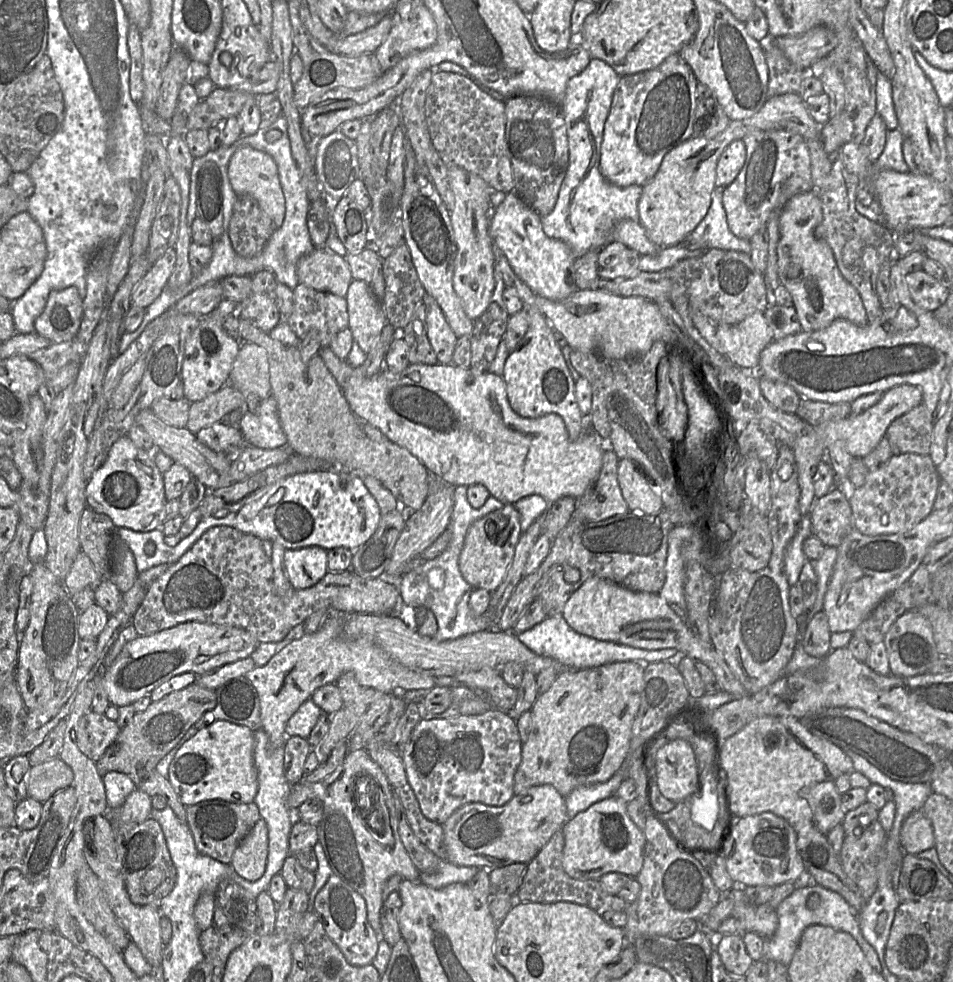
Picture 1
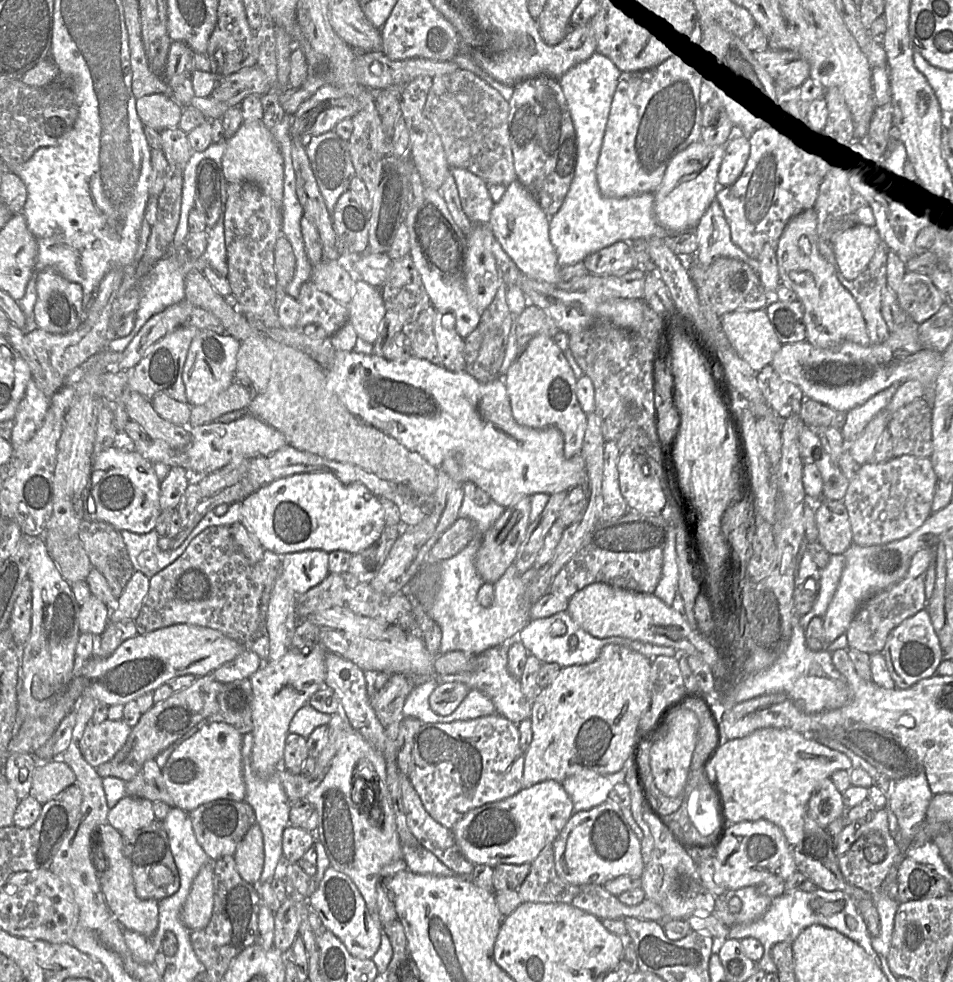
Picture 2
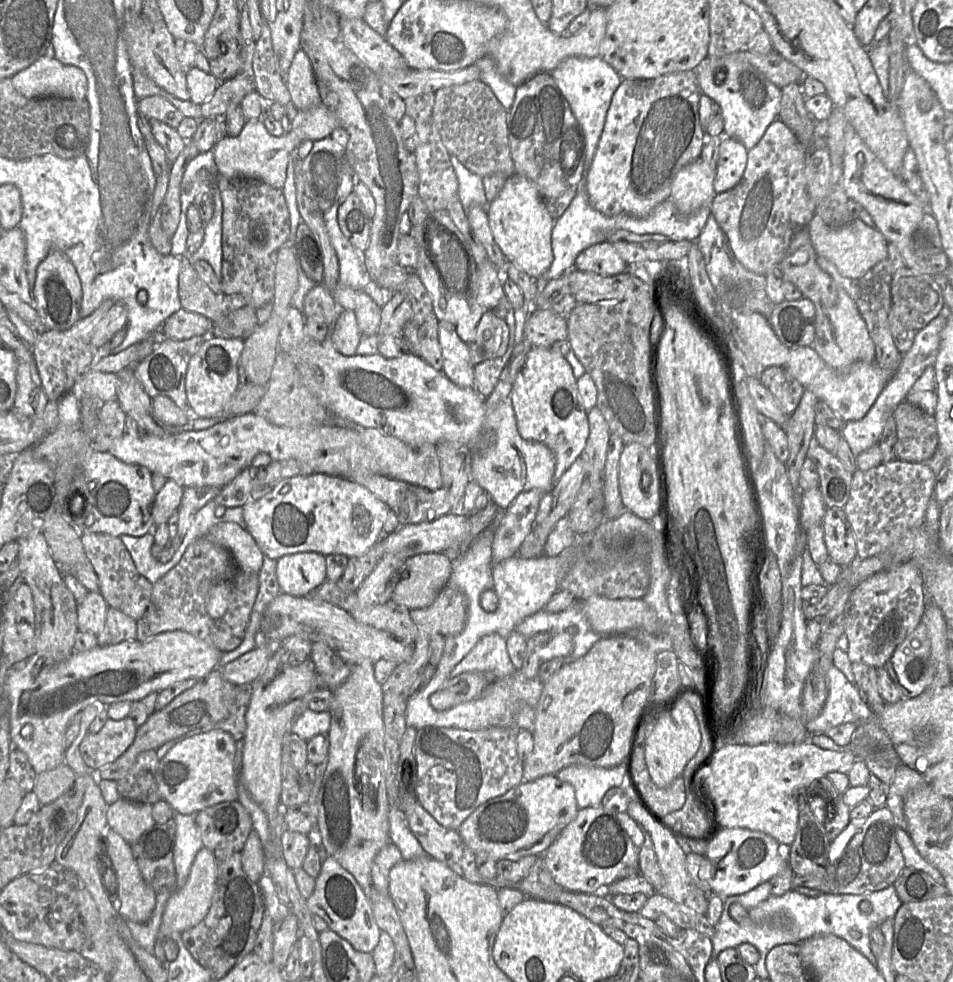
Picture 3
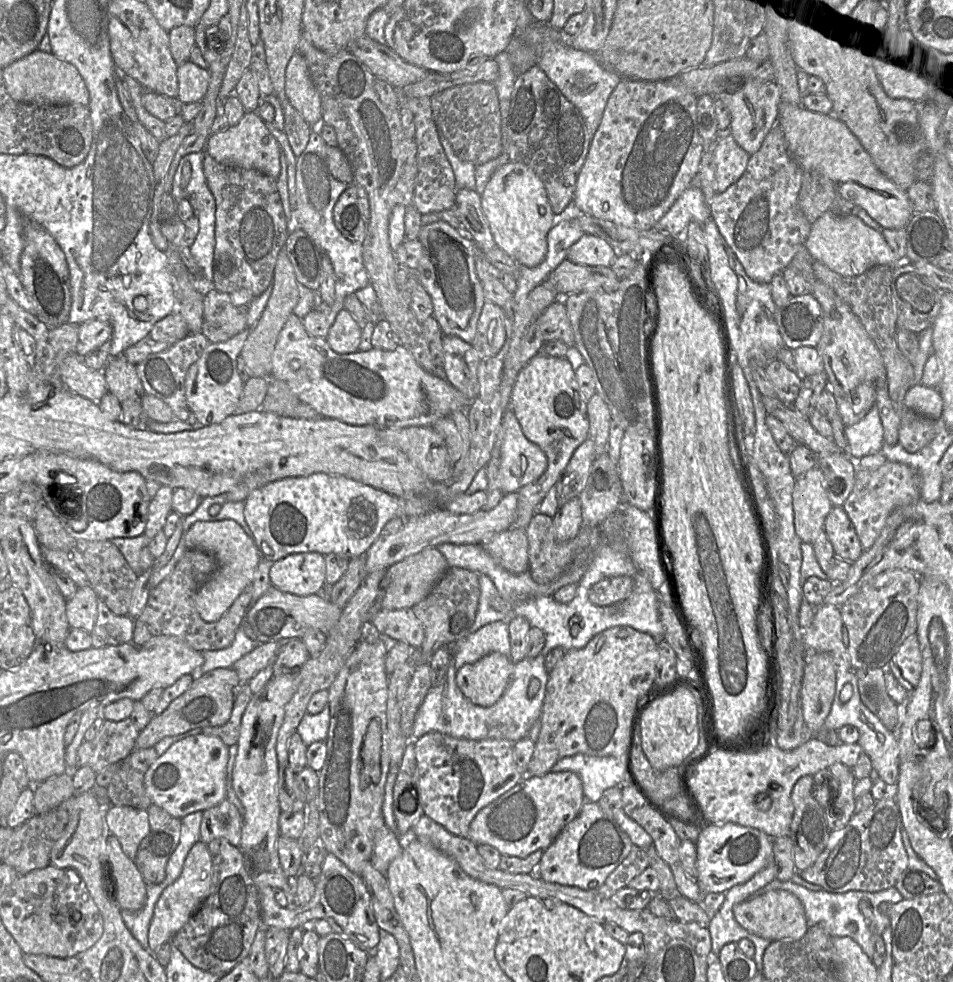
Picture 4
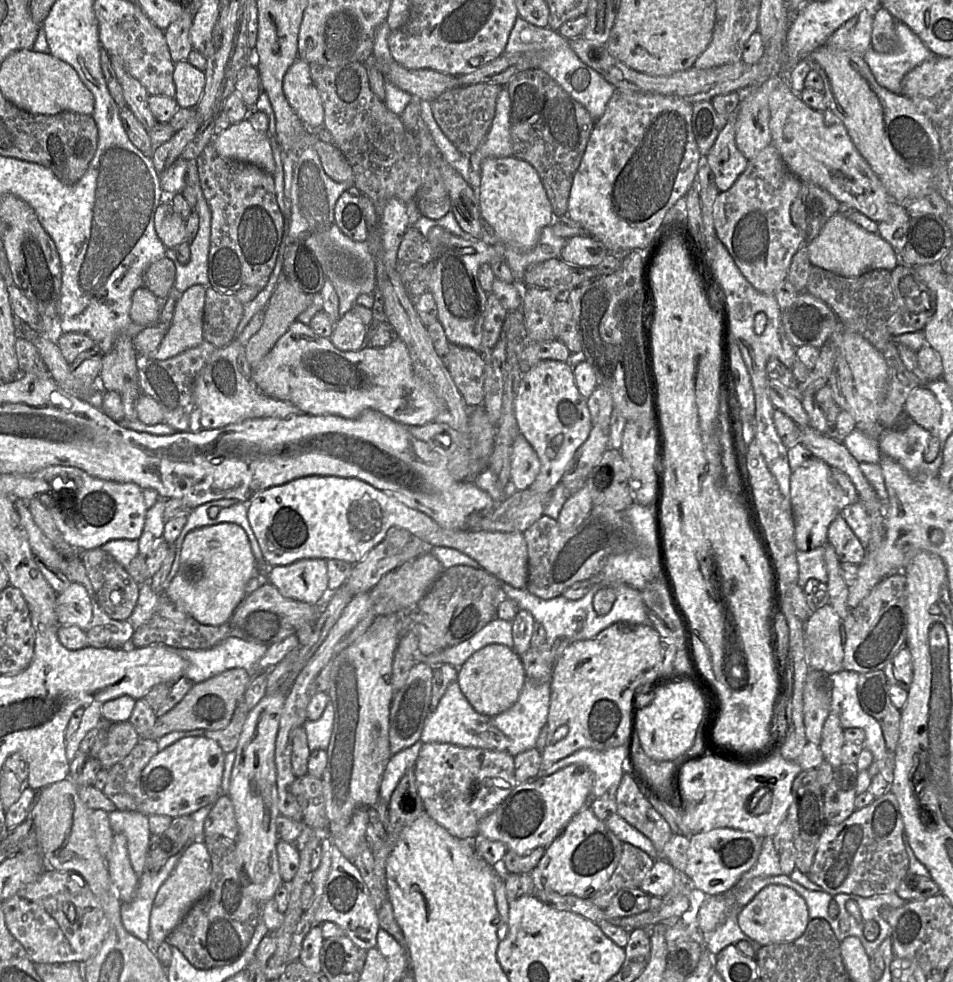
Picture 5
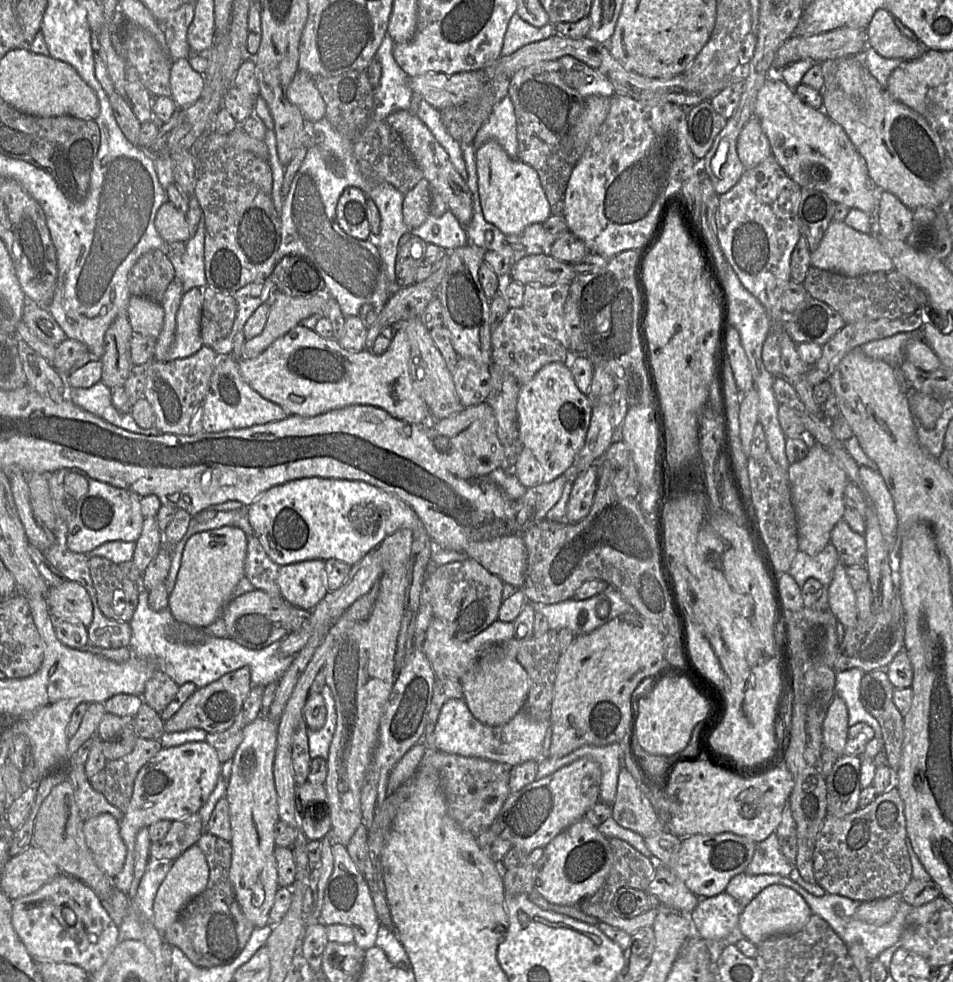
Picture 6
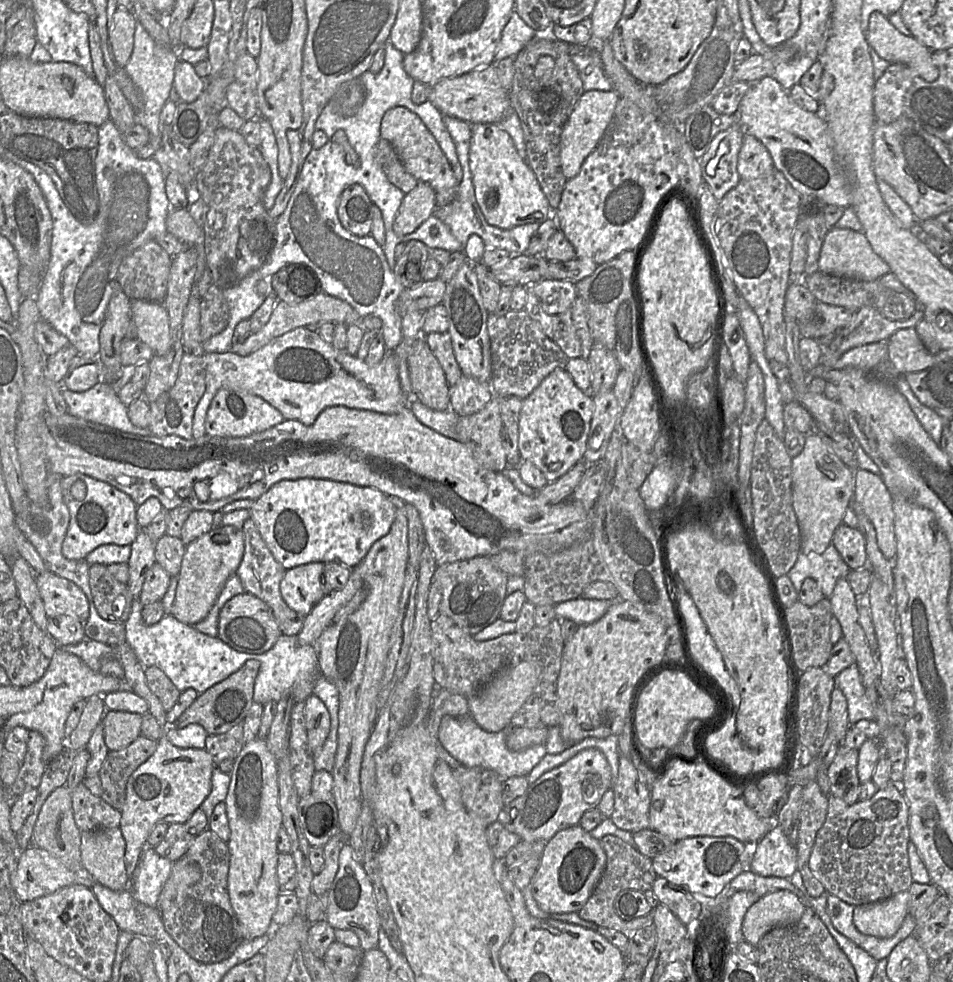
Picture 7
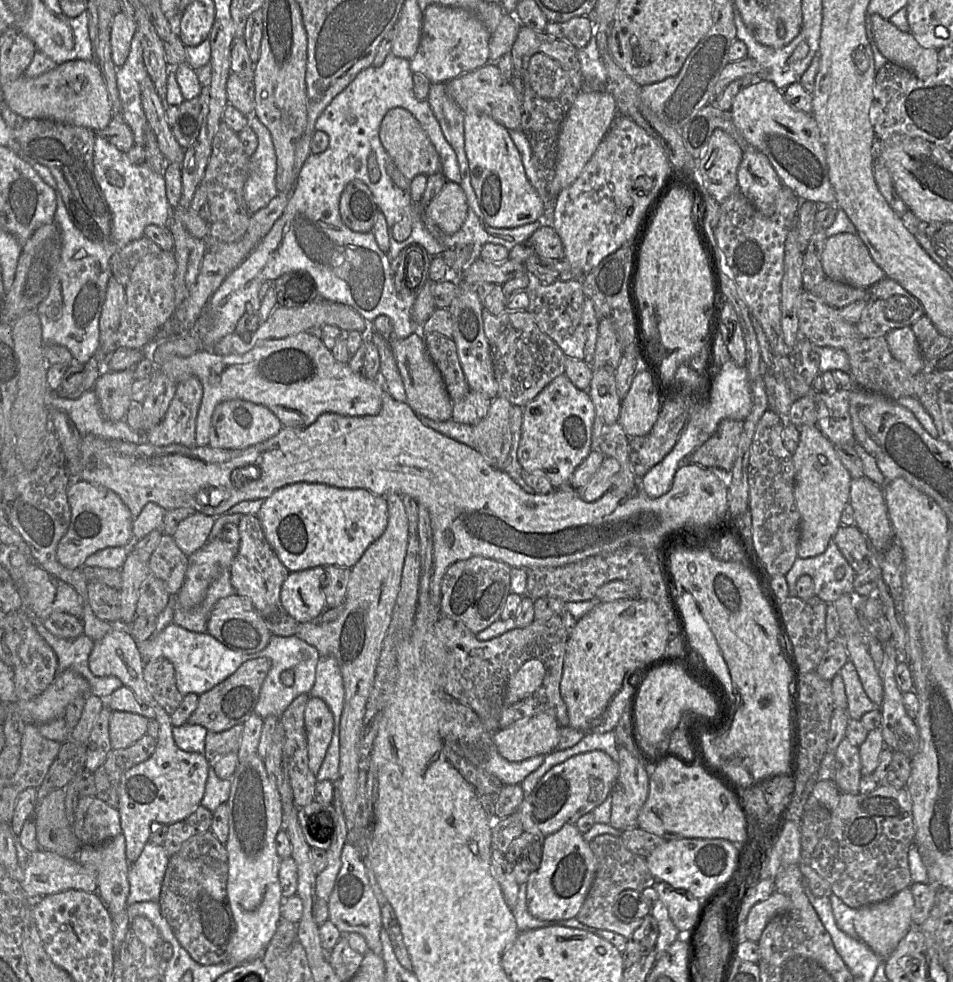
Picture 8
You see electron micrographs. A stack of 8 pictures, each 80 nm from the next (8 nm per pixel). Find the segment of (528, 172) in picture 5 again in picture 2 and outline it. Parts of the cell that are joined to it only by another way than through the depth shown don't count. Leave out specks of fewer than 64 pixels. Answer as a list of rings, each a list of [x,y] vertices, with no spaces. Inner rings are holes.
[[[515,180],[506,186],[500,201],[493,205],[488,227],[523,275],[555,285],[561,268],[549,239],[549,220],[550,217],[544,213],[533,195]]]

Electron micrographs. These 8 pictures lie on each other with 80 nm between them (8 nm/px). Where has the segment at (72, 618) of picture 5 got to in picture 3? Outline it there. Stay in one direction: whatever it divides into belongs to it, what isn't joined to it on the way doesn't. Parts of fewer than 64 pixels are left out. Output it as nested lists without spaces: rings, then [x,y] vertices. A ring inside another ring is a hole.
[[[88,592],[77,604],[78,629],[98,635],[104,628],[108,608],[100,592]]]

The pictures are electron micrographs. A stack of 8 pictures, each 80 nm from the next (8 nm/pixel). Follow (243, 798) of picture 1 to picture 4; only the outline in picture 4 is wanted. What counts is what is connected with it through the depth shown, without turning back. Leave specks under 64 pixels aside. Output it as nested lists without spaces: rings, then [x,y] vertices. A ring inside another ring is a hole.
[[[197,734],[173,743],[154,761],[144,776],[144,786],[152,805],[167,811],[171,817],[182,819],[197,812],[205,811],[226,799],[226,775],[229,759],[229,747],[216,736]]]

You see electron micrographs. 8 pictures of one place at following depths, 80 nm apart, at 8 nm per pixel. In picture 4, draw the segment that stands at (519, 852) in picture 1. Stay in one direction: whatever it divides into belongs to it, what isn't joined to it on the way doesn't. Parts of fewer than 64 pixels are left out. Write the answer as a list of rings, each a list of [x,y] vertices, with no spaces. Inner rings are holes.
[[[571,771],[548,772],[542,776],[524,776],[512,789],[482,808],[469,826],[468,838],[476,845],[488,844],[503,856],[525,858],[536,850],[545,850],[580,812],[585,797],[580,777]]]

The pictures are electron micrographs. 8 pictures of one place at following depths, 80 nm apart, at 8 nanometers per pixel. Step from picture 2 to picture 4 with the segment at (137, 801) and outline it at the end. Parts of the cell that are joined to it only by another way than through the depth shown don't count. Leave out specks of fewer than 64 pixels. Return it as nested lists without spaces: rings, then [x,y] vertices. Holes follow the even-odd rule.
[[[110,805],[105,824],[111,835],[120,842],[123,852],[135,859],[140,842],[151,831],[147,810],[129,806]]]

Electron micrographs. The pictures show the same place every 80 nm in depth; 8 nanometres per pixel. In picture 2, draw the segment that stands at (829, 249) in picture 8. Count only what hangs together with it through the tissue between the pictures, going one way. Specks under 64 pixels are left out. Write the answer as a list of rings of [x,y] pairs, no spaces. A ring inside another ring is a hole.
[[[858,223],[832,239],[832,249],[843,276],[853,280],[866,268],[882,239],[878,231]]]

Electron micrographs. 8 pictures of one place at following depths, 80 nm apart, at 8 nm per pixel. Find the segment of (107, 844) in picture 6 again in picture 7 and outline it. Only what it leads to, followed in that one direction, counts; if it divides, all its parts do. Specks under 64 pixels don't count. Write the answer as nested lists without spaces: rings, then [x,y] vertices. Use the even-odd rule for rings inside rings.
[[[120,827],[81,832],[83,867],[95,882],[113,890],[130,889],[125,866],[126,842]]]

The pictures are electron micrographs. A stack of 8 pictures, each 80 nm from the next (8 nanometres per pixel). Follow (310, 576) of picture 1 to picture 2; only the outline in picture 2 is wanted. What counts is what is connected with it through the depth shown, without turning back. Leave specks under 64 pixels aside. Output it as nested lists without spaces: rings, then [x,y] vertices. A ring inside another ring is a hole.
[[[309,549],[288,553],[281,558],[281,574],[295,595],[306,593],[329,574],[328,553]]]

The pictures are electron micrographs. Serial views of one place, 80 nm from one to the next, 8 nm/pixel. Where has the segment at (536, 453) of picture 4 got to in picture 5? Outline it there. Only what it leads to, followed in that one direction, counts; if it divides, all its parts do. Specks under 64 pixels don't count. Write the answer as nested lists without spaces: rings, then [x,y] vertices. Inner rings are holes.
[[[519,433],[515,439],[512,453],[511,488],[517,491],[528,489],[540,473],[540,467],[540,460],[535,450]]]

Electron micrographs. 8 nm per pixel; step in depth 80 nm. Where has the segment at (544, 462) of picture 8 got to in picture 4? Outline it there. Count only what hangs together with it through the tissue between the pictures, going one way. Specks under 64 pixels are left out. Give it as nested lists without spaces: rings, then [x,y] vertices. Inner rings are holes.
[[[539,352],[520,371],[509,409],[514,412],[525,437],[537,445],[548,460],[544,474],[517,492],[517,513],[513,527],[526,529],[533,516],[538,513],[538,507],[548,491],[556,486],[575,450],[589,436],[587,402],[582,397],[575,371],[569,361]]]

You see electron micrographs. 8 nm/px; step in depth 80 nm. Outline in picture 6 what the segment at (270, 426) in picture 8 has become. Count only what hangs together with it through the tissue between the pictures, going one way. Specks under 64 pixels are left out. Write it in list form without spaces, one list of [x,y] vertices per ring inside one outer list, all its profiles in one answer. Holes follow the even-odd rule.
[[[232,355],[218,356],[203,402],[203,430],[207,433],[243,429],[281,421],[291,416],[281,406],[263,398],[242,377]]]

